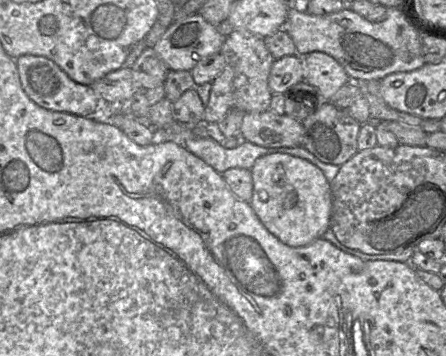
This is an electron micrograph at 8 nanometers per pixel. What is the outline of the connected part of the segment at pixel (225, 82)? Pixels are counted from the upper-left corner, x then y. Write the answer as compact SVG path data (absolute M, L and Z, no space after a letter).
M232 30L226 37L220 53L225 59L225 67L212 82L210 98L204 112L204 124L217 125L233 110L248 113L267 111L273 95L268 80L275 58L267 49L264 37Z

